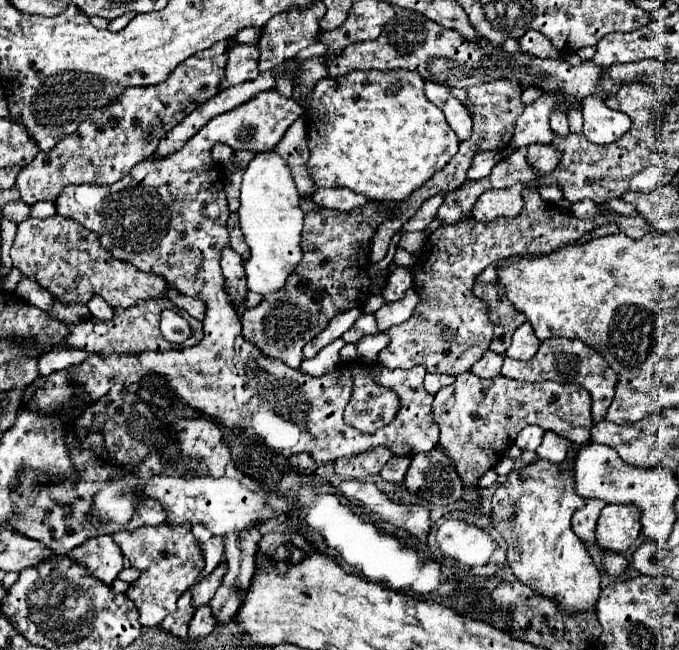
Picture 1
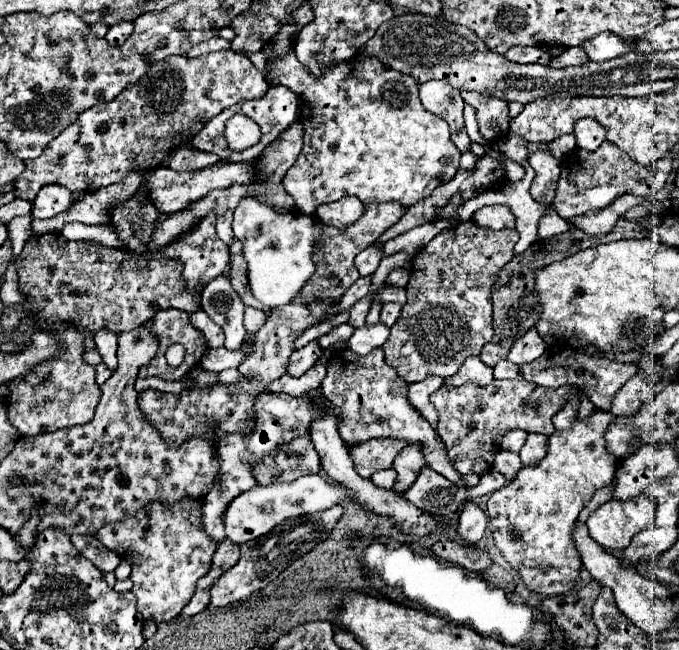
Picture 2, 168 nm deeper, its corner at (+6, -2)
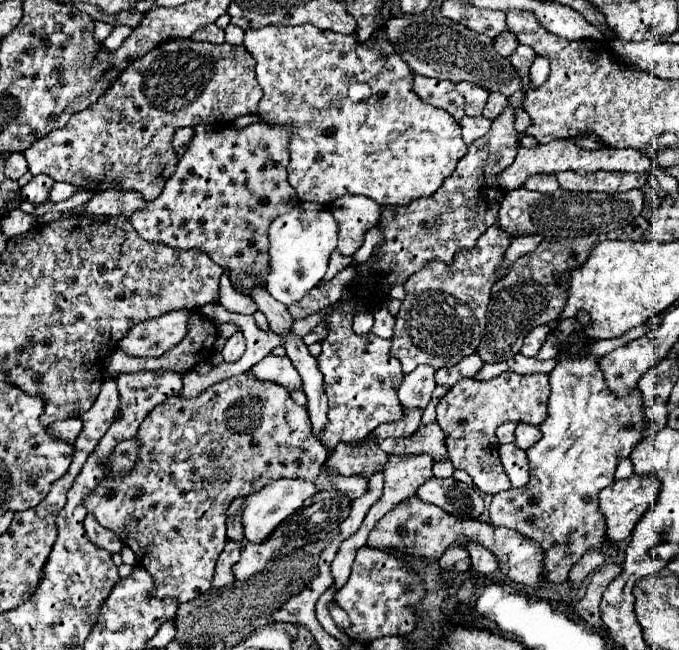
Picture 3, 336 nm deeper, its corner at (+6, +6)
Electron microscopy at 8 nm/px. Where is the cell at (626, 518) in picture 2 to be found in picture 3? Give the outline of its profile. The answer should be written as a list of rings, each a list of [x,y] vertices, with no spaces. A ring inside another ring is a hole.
[[[630,476],[626,480],[618,480],[612,486],[600,490],[598,504],[600,504],[600,512],[604,514],[604,522],[606,522],[606,538],[612,544],[620,544],[630,536],[630,532],[632,532],[634,524],[640,520],[640,516],[646,510],[650,510],[654,506],[654,502],[658,500],[658,488],[660,488],[660,484],[654,480],[654,476],[646,476],[646,478]]]

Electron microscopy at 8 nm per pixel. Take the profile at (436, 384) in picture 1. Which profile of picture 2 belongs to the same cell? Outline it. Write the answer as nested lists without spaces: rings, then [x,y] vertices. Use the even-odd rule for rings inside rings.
[[[428,376],[426,380],[422,382],[414,382],[410,384],[410,390],[408,390],[408,400],[412,404],[412,408],[416,408],[426,420],[428,424],[436,430],[438,426],[438,416],[436,416],[436,410],[430,402],[430,396],[442,386],[442,378],[438,376]]]

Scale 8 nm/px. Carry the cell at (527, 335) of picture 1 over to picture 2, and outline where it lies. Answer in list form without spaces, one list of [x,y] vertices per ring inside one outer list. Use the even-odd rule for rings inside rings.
[[[532,328],[528,334],[524,334],[510,350],[508,354],[508,360],[514,362],[514,364],[528,364],[528,362],[534,362],[536,358],[540,358],[546,350],[546,344],[544,340],[538,336],[538,332]]]

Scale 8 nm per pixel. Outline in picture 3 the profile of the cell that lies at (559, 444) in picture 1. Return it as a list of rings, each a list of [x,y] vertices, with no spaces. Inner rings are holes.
[[[518,424],[516,428],[516,444],[524,450],[528,450],[532,444],[536,444],[542,438],[542,432],[538,426],[532,424]]]

